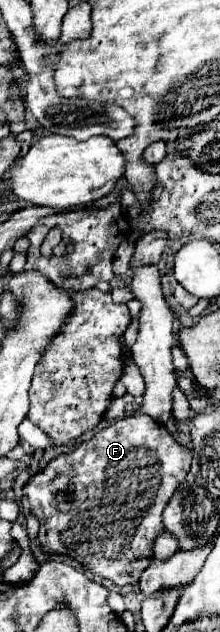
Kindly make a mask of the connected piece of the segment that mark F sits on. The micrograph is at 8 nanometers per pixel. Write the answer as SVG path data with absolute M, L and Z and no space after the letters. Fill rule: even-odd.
M134 414L134 416L120 418L120 420L116 420L116 424L110 424L108 428L96 432L88 442L80 442L72 452L60 454L42 472L38 472L36 476L32 476L30 482L24 488L24 492L28 496L28 502L30 502L30 512L40 520L38 538L40 538L40 544L42 544L44 552L52 552L52 554L56 552L56 554L70 556L70 558L78 560L90 572L100 574L100 576L112 580L118 586L126 586L126 584L136 586L136 582L140 580L140 574L148 568L148 562L154 556L154 540L164 532L164 524L162 524L164 506L168 504L168 498L172 498L172 494L180 486L180 482L184 482L184 478L186 478L188 470L190 470L190 460L192 460L192 450L176 444L176 440L172 438L172 434L166 430L164 424L158 424L152 418L144 416L144 414Z

